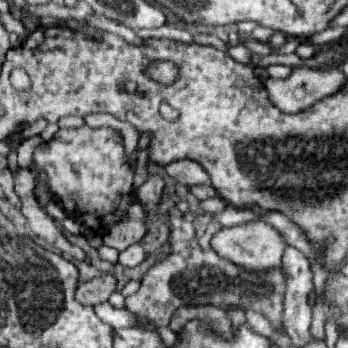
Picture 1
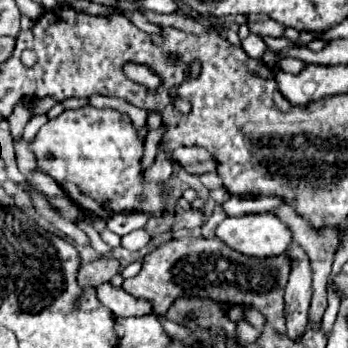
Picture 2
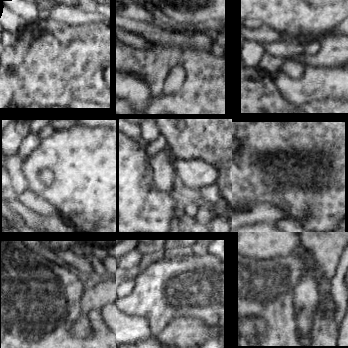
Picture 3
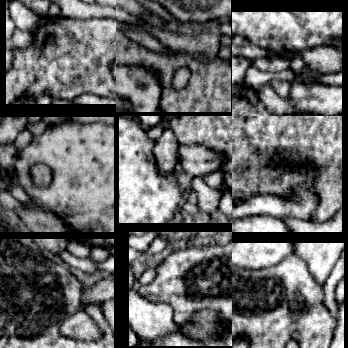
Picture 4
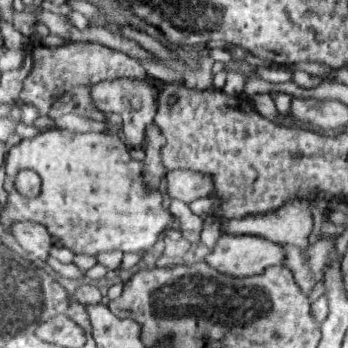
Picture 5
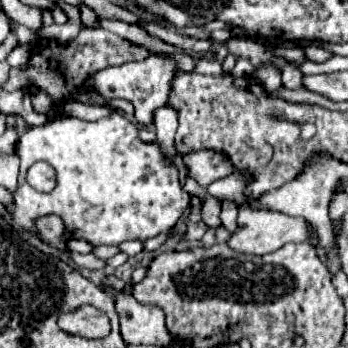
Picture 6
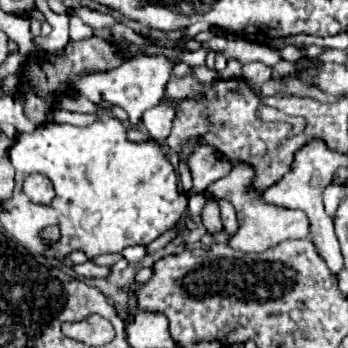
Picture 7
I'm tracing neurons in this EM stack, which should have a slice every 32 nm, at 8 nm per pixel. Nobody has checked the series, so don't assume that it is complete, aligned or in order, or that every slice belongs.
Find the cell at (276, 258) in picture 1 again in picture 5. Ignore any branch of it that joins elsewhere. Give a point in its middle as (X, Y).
(243, 256)

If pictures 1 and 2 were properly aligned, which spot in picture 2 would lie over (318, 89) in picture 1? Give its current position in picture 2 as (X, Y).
(327, 84)

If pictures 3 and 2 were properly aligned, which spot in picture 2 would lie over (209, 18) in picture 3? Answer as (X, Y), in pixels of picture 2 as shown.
(229, 11)

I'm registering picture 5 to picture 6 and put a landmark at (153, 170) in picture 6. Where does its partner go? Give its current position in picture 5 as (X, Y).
(139, 185)

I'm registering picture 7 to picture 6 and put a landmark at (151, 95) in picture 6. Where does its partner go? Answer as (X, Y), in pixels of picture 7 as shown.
(142, 99)

